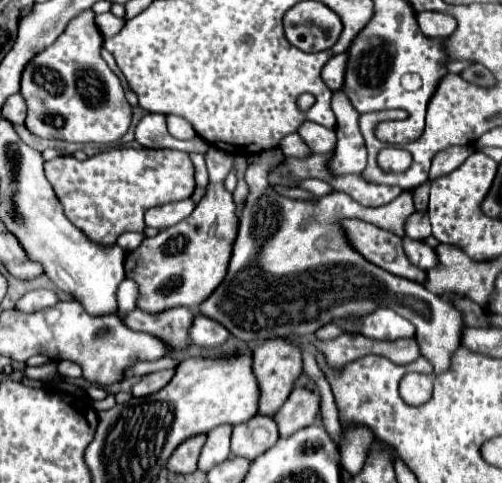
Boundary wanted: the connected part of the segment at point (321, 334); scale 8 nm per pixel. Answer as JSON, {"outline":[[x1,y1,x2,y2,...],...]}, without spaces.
{"outline":[[333,323,321,327,321,329,315,333,317,339,335,339,335,337,339,337,339,335,343,335,343,329,341,329,339,325,333,325]]}

